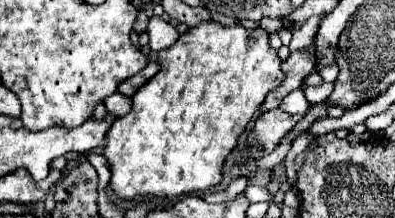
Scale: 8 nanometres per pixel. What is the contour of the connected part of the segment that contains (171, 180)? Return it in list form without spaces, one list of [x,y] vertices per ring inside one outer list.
[[[202,22],[202,26],[182,34],[174,46],[158,52],[158,62],[162,66],[160,72],[134,94],[132,110],[116,118],[108,130],[108,142],[102,152],[112,172],[110,188],[124,202],[142,196],[170,200],[218,186],[222,182],[224,162],[238,146],[240,134],[246,130],[266,94],[278,88],[284,78],[280,70],[282,60],[276,50],[268,46],[266,30],[246,30],[242,26],[222,26],[218,22]]]

